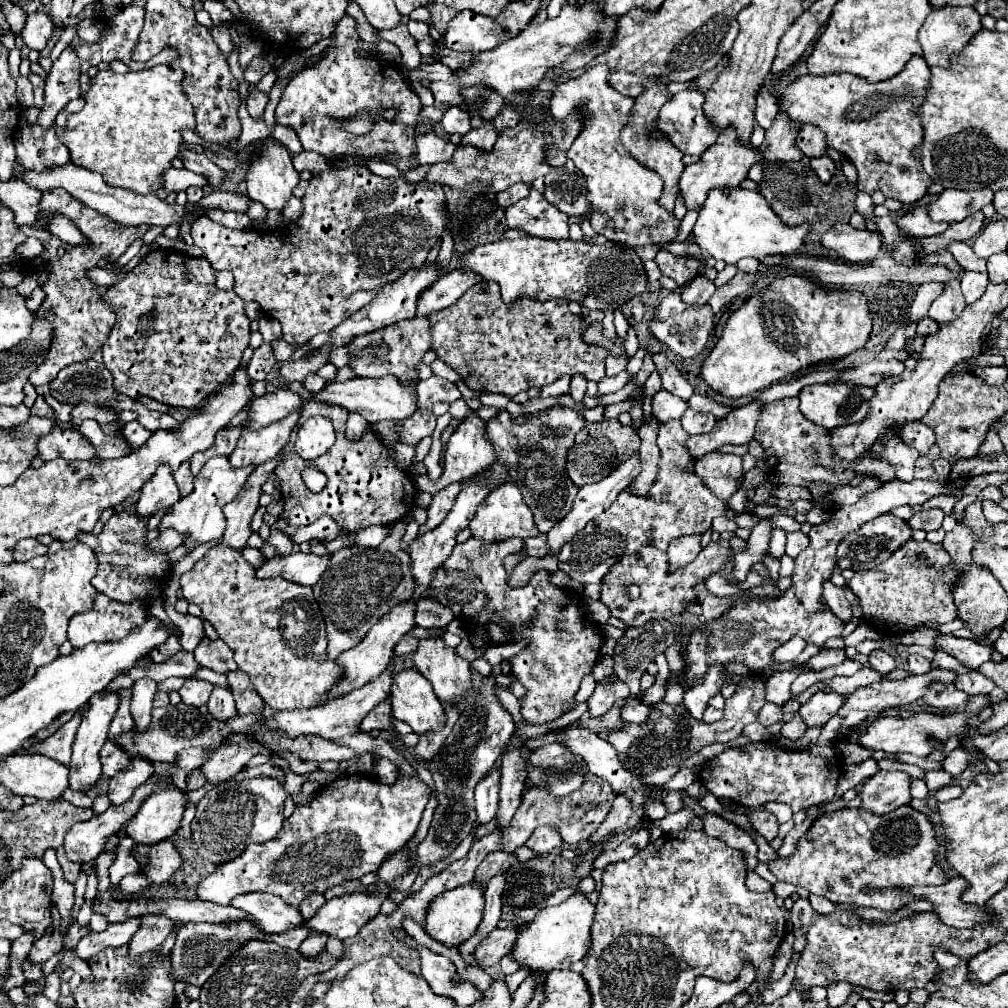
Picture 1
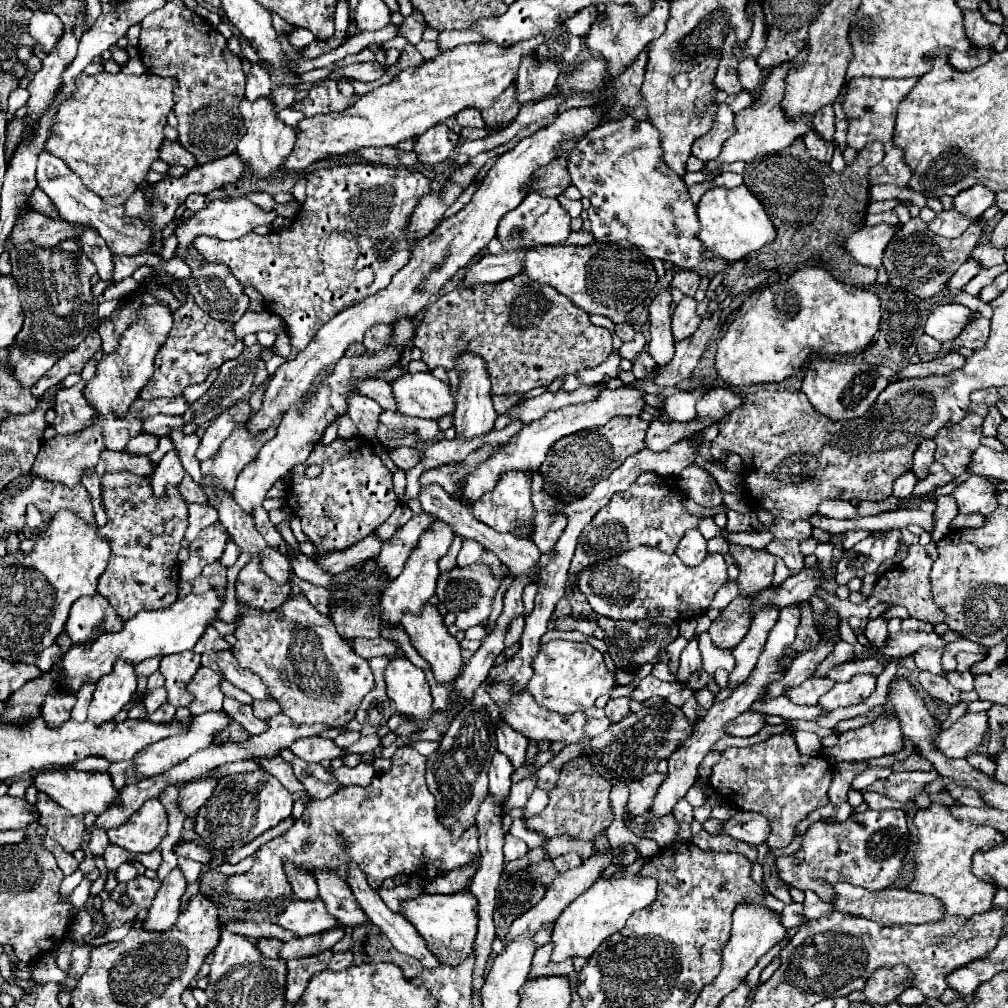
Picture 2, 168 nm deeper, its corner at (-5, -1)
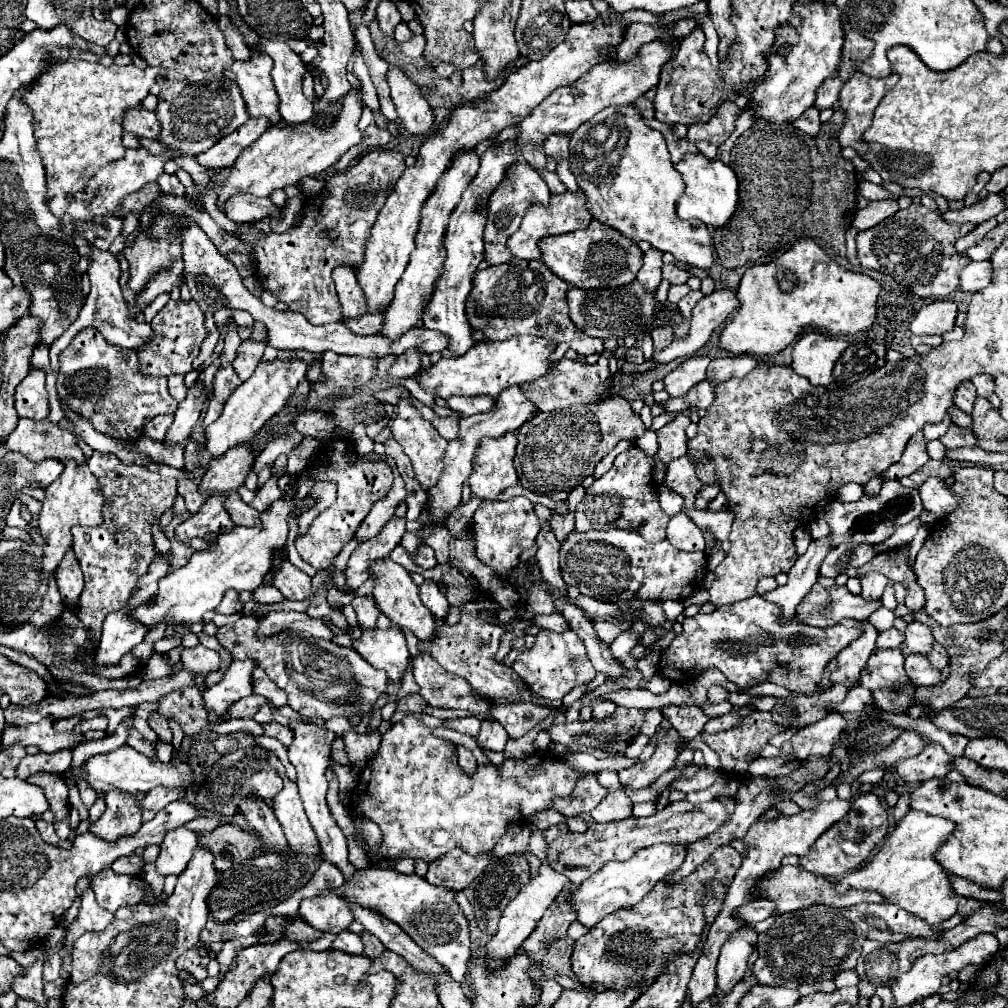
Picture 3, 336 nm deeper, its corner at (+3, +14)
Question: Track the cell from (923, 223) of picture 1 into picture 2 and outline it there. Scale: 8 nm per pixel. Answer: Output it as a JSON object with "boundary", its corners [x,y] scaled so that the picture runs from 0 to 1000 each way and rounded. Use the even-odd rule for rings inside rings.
{"boundary":[[[935,209],[921,225],[938,237],[946,237],[946,235],[952,235],[968,219],[972,217],[956,217],[950,209]]]}

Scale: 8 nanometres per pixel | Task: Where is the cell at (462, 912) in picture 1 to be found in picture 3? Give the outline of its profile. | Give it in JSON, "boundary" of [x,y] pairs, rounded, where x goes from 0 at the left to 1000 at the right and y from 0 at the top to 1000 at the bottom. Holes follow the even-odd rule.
{"boundary":[[[367,859],[355,863],[347,875],[341,875],[331,885],[385,909],[385,913],[393,915],[421,944],[433,950],[452,974],[460,970],[466,950],[466,919],[452,895],[452,883],[431,879],[413,867],[403,869],[387,861]]]}

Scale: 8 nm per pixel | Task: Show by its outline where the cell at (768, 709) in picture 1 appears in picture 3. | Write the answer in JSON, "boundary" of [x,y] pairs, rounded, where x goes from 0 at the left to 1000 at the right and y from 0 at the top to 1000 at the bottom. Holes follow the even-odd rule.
{"boundary":[[[663,700],[657,704],[665,718],[679,730],[679,734],[687,734],[696,726],[696,720],[704,714],[694,700]]]}

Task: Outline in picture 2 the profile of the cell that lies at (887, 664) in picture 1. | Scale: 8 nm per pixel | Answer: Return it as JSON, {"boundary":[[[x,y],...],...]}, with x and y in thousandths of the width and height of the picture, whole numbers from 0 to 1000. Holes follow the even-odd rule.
{"boundary":[[[869,612],[869,614],[863,614],[859,618],[859,624],[857,624],[857,630],[861,632],[861,636],[869,642],[875,642],[877,640],[877,634],[881,630],[881,616],[877,612]]]}

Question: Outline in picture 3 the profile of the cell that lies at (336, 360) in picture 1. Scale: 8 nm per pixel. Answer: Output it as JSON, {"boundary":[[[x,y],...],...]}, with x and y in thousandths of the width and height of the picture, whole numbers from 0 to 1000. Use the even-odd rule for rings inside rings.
{"boundary":[[[363,312],[359,315],[351,315],[351,317],[339,317],[343,325],[347,325],[353,331],[373,331],[377,327],[379,321],[379,313],[371,313],[371,312]]]}

